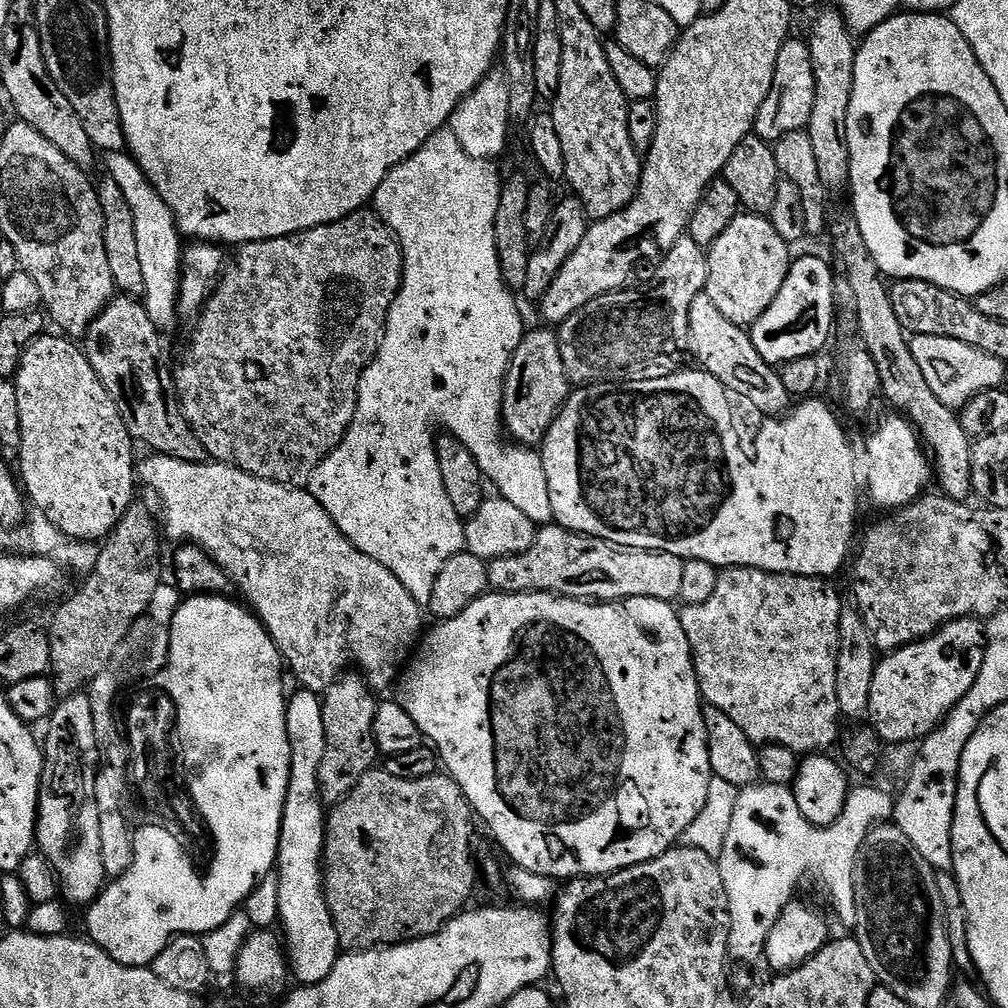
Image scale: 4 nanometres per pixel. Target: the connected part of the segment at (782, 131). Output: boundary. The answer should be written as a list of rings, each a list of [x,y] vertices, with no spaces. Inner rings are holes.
[[[790,38],[782,50],[778,50],[774,82],[770,94],[766,94],[766,102],[762,102],[762,110],[758,110],[754,135],[769,142],[781,140],[786,134],[805,131],[810,114],[814,114],[814,66],[810,50],[803,39]]]

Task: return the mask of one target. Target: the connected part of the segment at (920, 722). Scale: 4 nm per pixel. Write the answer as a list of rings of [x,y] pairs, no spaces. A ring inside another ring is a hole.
[[[979,619],[949,620],[943,628],[933,632],[924,640],[914,640],[897,652],[889,652],[877,663],[874,670],[874,683],[870,686],[870,706],[867,723],[874,729],[885,745],[908,744],[911,740],[923,741],[935,728],[943,722],[951,708],[974,686],[974,678],[978,678],[978,670],[982,670],[982,662],[986,658],[988,637],[986,628]]]

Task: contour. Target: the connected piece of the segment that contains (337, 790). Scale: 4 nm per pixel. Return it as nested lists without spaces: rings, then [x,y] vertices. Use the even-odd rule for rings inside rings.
[[[341,675],[322,696],[322,722],[326,722],[326,754],[320,767],[320,798],[328,806],[344,801],[354,790],[354,786],[358,786],[364,773],[377,767],[374,714],[378,700],[373,689],[359,675],[348,675]]]

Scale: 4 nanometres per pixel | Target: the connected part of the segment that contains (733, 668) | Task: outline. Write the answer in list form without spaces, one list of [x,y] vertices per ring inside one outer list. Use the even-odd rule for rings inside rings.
[[[757,568],[723,569],[718,578],[718,586],[714,586],[714,594],[710,594],[707,602],[690,604],[679,609],[682,630],[686,630],[686,638],[690,642],[692,661],[696,667],[696,677],[700,683],[703,703],[722,710],[722,714],[730,714],[730,718],[734,718],[734,723],[741,728],[742,734],[749,736],[757,746],[777,744],[786,746],[797,754],[820,754],[828,750],[835,740],[837,743],[842,732],[842,727],[840,728],[842,717],[838,706],[838,646],[840,645],[840,615],[844,607],[832,582],[819,576],[791,576]]]

